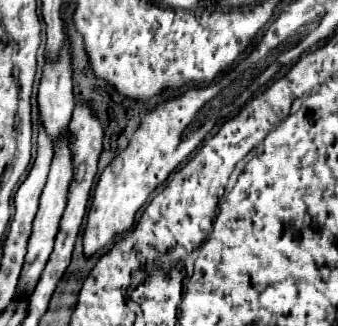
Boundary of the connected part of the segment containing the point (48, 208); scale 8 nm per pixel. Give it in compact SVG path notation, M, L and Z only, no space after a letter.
M67 137L55 145L55 155L53 157L53 163L51 163L51 173L47 177L47 185L41 193L41 199L39 199L39 211L33 219L33 231L31 231L31 237L27 241L27 255L25 255L25 263L23 263L23 269L21 269L21 277L19 277L19 283L17 283L17 291L21 291L23 297L27 297L37 281L39 281L39 275L43 271L43 265L47 263L47 257L51 255L51 249L53 249L53 239L55 239L55 233L59 231L59 217L63 215L63 209L65 209L65 201L67 201L67 187L69 187L69 181L73 177L73 167L71 167L71 151L69 151L69 145L67 145Z

